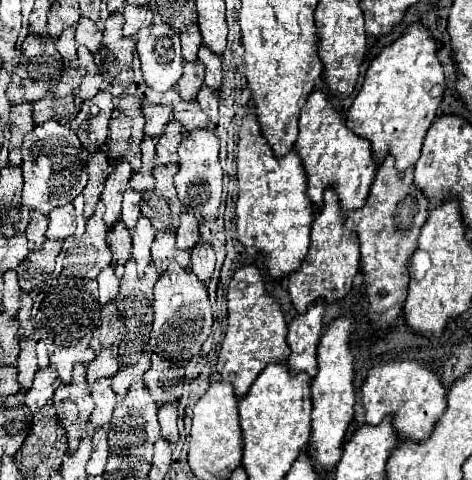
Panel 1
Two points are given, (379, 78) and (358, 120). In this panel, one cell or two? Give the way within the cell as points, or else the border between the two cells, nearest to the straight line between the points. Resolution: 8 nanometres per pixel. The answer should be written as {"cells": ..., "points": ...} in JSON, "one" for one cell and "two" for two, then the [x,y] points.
{"cells":"one","points":[[381,90],[365,109]]}

